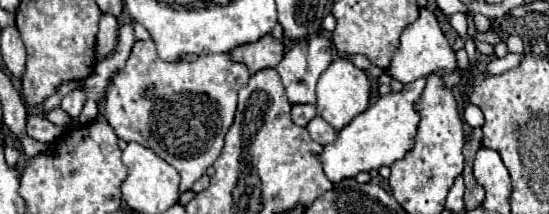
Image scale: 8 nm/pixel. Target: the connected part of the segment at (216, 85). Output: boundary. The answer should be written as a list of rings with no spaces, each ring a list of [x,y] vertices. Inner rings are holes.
[[[137,41],[137,43],[133,45],[133,51],[131,51],[131,55],[129,55],[123,71],[117,73],[117,77],[113,79],[113,85],[111,85],[109,93],[107,93],[107,97],[105,97],[105,119],[107,119],[107,123],[113,127],[113,131],[115,131],[115,135],[117,135],[119,139],[123,139],[123,141],[135,141],[135,143],[151,149],[153,153],[157,153],[157,157],[165,159],[169,165],[173,165],[173,167],[179,171],[179,175],[181,175],[179,191],[183,193],[183,191],[189,191],[191,185],[193,185],[193,183],[215,163],[215,159],[219,157],[219,153],[221,153],[221,149],[223,149],[225,133],[229,131],[229,127],[231,127],[231,123],[233,123],[233,117],[235,117],[237,91],[239,91],[243,85],[247,85],[247,81],[249,81],[249,71],[247,71],[247,67],[245,67],[243,63],[233,63],[227,53],[221,53],[221,55],[201,55],[197,61],[181,61],[181,63],[177,63],[177,65],[169,65],[169,63],[165,63],[165,61],[161,61],[161,59],[157,57],[155,43],[153,43],[153,41]]]

